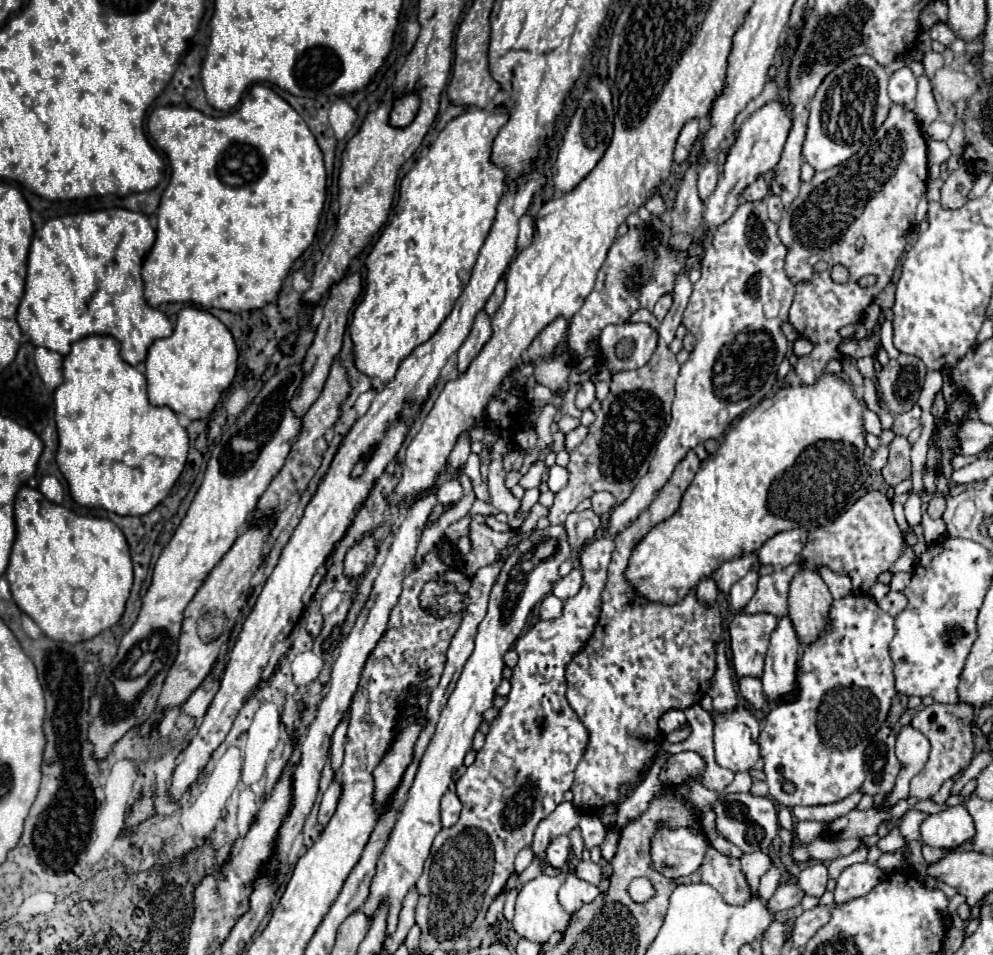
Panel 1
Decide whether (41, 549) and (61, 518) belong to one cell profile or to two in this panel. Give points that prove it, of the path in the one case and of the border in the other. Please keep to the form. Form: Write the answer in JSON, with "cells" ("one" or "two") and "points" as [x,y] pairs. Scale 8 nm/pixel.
{"cells":"one","points":[[41,542]]}

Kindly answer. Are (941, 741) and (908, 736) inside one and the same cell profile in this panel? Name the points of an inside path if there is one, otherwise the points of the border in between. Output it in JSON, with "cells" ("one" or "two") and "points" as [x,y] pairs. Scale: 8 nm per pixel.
{"cells":"two","points":[[909,796],[910,782],[924,768],[925,761],[928,761],[931,752],[931,744],[928,738],[924,736],[923,732],[914,728],[911,723]]}

